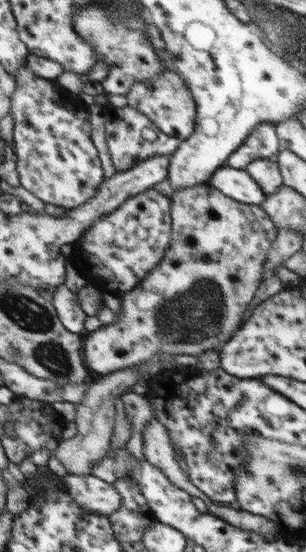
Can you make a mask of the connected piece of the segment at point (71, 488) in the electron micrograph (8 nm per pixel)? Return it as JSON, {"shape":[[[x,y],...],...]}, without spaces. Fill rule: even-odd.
{"shape":[[[69,475],[63,479],[63,486],[71,499],[89,513],[109,516],[121,507],[121,495],[117,493],[114,484],[103,481],[100,477],[91,475]]]}

